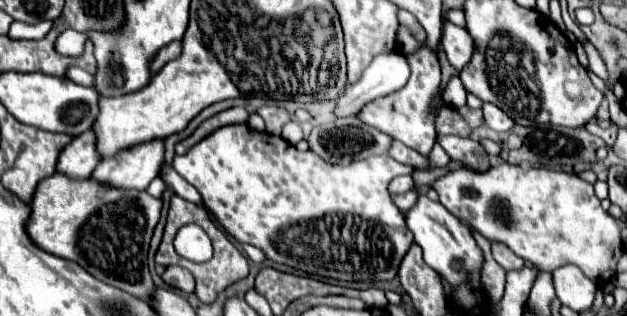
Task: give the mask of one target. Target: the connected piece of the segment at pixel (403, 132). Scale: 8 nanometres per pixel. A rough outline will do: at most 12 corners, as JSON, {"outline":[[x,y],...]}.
{"outline":[[425,43],[406,55],[406,89],[364,105],[360,119],[426,157],[428,107],[440,91]]}

